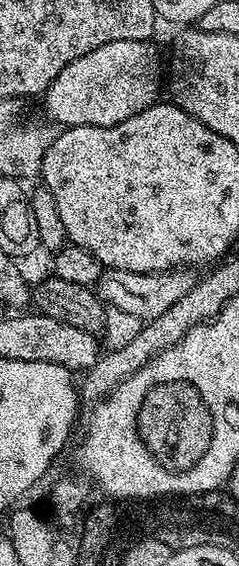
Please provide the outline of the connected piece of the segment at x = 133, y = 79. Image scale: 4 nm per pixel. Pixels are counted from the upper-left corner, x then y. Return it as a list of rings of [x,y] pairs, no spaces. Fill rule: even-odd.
[[[118,40],[103,44],[97,50],[90,51],[89,55],[68,64],[43,94],[42,102],[44,101],[46,113],[50,117],[48,119],[58,121],[64,127],[114,126],[155,104],[159,100],[160,89],[162,91],[162,69],[160,73],[160,57],[154,46],[149,41]]]

